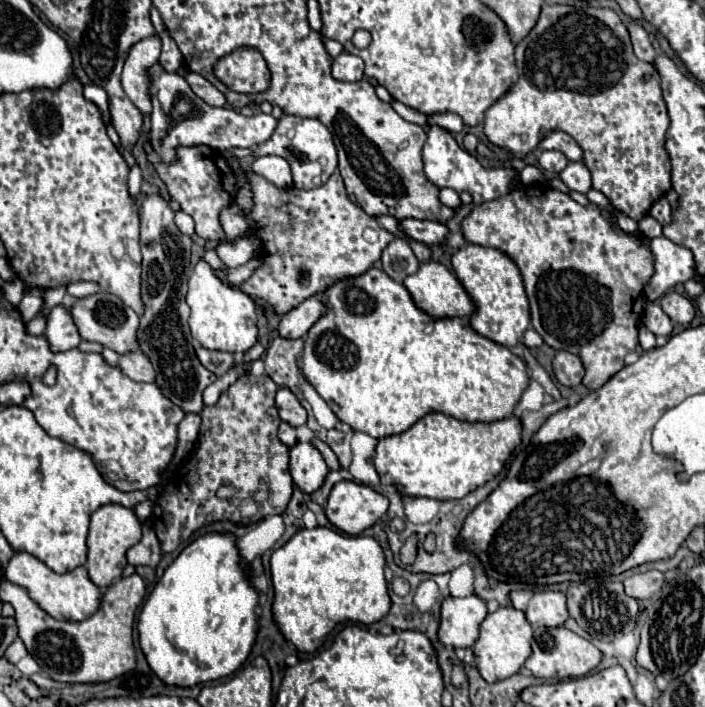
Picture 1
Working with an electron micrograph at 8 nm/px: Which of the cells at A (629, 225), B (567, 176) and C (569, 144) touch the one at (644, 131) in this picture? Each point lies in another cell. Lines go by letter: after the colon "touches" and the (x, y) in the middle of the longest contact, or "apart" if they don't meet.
A: touches (627, 216)
B: touches (590, 174)
C: touches (569, 135)

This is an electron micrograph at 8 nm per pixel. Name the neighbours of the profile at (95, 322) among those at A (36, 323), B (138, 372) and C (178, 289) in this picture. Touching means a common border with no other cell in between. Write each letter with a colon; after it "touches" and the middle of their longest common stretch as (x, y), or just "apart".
A: apart
B: touches (120, 353)
C: touches (138, 335)

